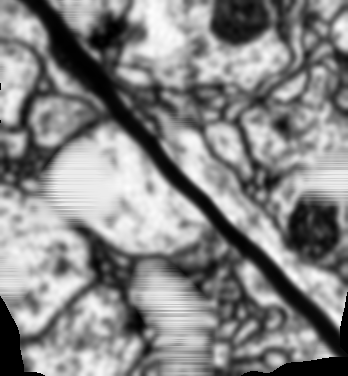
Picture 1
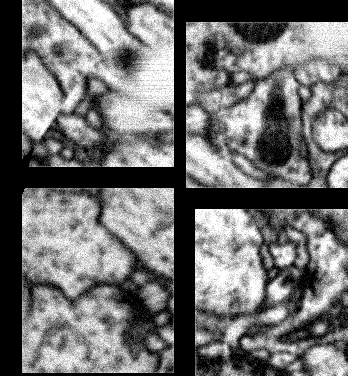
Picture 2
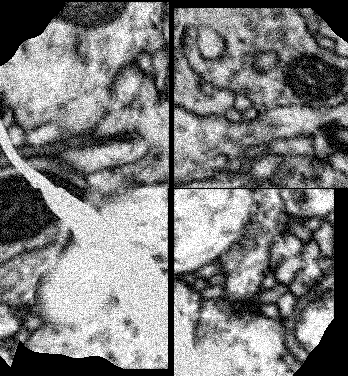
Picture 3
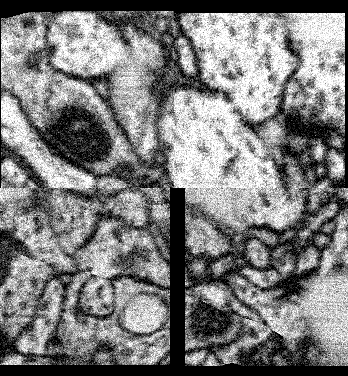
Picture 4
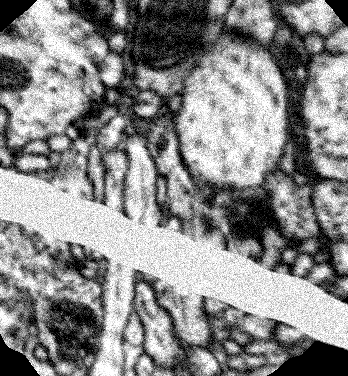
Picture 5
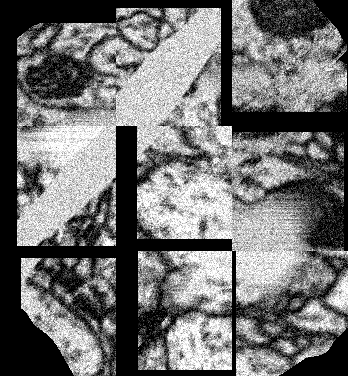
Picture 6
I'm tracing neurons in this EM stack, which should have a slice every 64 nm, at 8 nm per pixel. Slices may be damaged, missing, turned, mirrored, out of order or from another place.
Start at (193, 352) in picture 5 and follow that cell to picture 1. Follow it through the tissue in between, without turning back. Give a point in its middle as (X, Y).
(274, 318)

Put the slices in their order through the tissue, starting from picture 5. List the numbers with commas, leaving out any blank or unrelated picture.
5, 1, 3, 6, 4, 2

